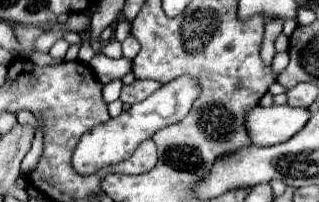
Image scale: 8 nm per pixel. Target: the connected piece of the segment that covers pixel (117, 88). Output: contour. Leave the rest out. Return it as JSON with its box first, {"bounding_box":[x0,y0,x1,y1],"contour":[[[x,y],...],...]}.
{"bounding_box":[102,79,123,104],"contour":[[[120,79],[113,80],[112,82],[106,84],[102,90],[102,96],[104,101],[109,104],[114,100],[119,99],[123,83]]]}

